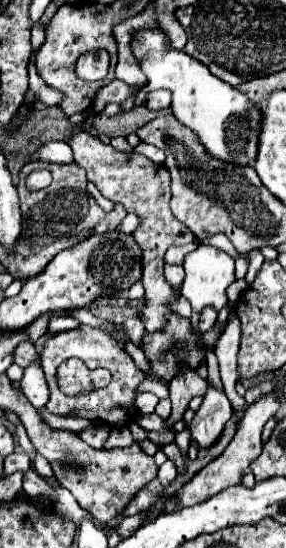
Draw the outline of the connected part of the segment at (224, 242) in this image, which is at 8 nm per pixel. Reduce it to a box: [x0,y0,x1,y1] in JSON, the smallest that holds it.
[201,234,237,258]

